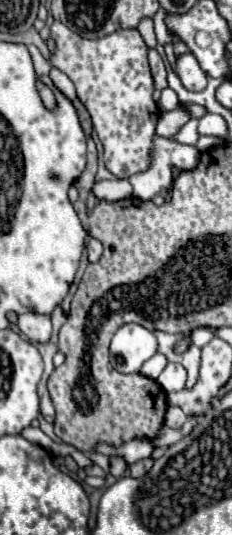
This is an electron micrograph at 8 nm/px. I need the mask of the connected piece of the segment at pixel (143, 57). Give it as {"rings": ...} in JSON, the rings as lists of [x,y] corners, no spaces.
{"rings":[[[54,21],[52,23],[52,39],[56,43],[54,53],[50,55],[50,65],[64,71],[74,87],[78,99],[84,103],[92,117],[94,131],[104,145],[104,163],[106,167],[118,177],[128,179],[136,173],[150,169],[152,165],[152,151],[154,151],[154,135],[158,123],[158,105],[152,97],[154,93],[154,77],[148,65],[148,47],[138,29],[118,29],[102,39],[84,39],[70,31],[66,25]]]}

